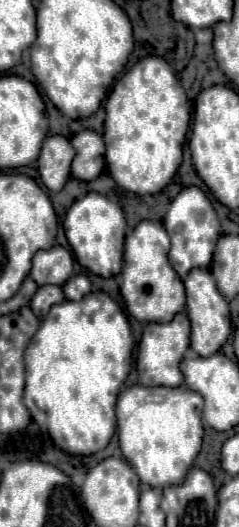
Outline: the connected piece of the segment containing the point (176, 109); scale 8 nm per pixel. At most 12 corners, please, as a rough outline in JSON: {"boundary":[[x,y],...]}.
{"boundary":[[144,57],[106,101],[106,165],[156,195],[182,163],[190,103]]}

